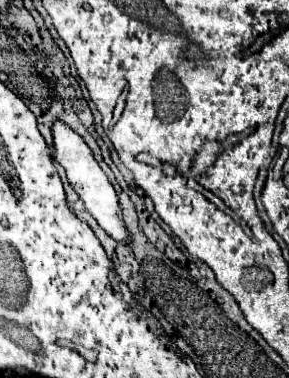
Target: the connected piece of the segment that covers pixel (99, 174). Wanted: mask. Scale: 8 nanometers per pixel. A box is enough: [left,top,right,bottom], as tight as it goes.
[52,122,130,244]

